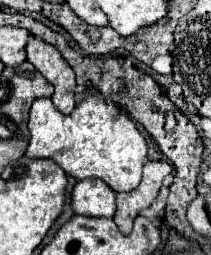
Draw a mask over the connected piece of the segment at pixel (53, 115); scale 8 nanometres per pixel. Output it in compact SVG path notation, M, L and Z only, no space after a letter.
M103 97L83 99L71 115L63 115L51 99L37 99L31 105L29 131L31 141L25 153L27 157L53 159L67 175L75 179L103 179L113 191L133 191L141 183L147 143L135 123L121 113L115 103L107 103Z

